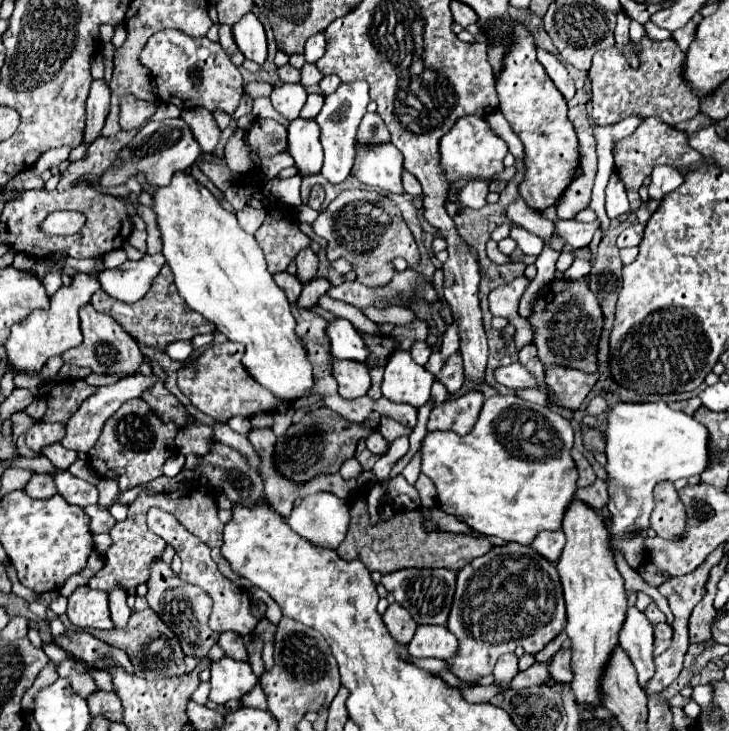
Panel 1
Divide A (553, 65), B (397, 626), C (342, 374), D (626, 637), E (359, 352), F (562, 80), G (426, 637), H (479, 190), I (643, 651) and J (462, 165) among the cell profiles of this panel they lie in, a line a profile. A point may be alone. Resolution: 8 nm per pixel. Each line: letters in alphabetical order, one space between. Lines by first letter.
A F
B
C
D I
E
G
H
J

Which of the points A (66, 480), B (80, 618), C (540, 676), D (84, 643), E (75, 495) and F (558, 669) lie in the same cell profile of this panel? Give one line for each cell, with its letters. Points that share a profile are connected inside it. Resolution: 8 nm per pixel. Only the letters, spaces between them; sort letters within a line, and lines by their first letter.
A E
B
C
D
F

